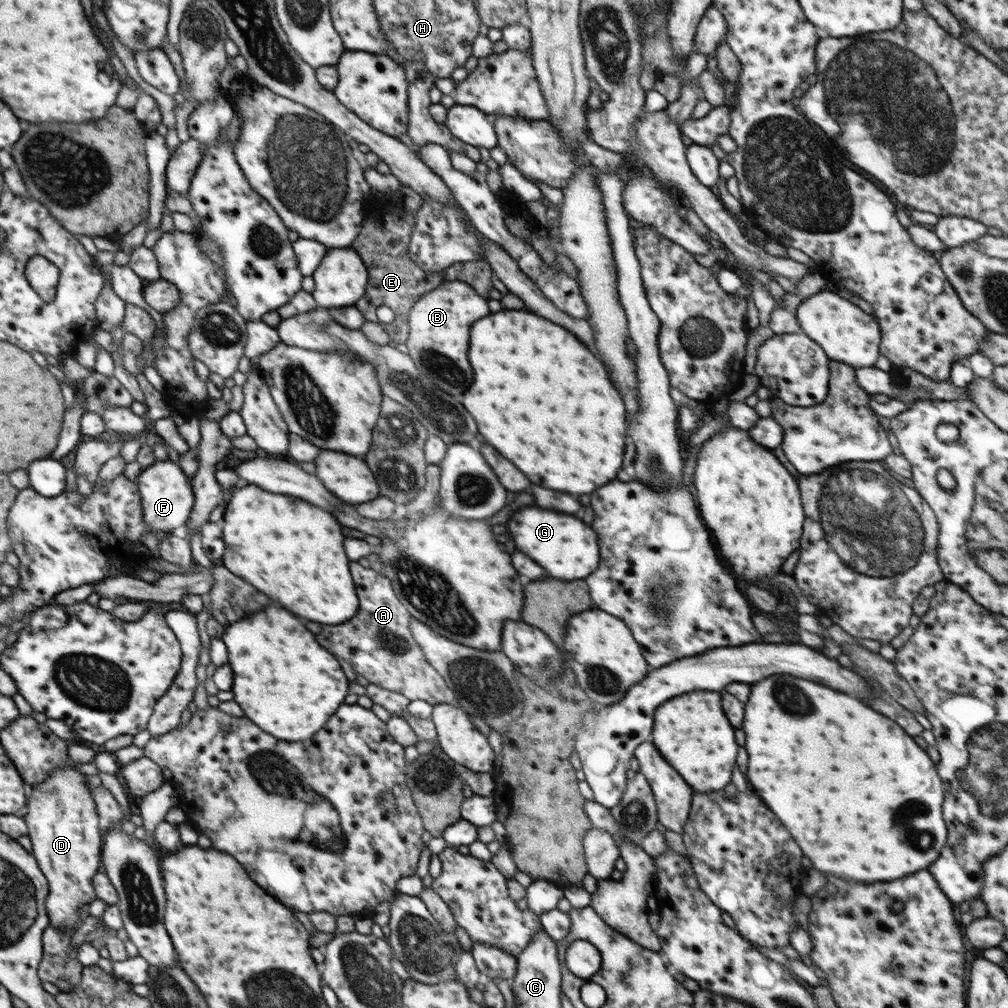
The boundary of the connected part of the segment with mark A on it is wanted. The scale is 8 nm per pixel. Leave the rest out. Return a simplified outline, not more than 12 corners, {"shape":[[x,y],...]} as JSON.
{"shape":[[350,564],[360,608],[318,644],[411,701],[455,703],[388,578]]}

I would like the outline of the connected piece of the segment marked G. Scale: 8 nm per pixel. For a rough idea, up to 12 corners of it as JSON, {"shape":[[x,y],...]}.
{"shape":[[522,508],[508,528],[554,578],[598,566],[597,534],[574,516]]}

